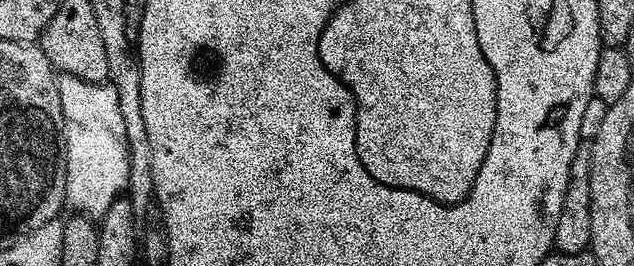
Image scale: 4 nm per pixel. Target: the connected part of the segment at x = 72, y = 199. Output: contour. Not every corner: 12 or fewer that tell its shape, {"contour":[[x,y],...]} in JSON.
{"contour":[[58,76],[66,210],[102,213],[128,190],[110,82]]}

